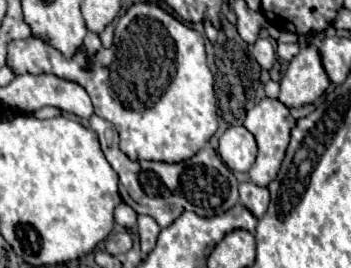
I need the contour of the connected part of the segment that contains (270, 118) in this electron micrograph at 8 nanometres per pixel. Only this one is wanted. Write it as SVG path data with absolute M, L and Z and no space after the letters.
M263 97L253 109L247 111L247 117L245 117L243 125L253 133L253 137L257 139L257 145L259 145L257 159L255 159L253 167L249 169L249 177L251 177L253 183L265 187L267 183L271 183L271 181L277 177L295 123L297 123L297 119L291 115L291 111L289 111L283 103L279 103L279 99Z

